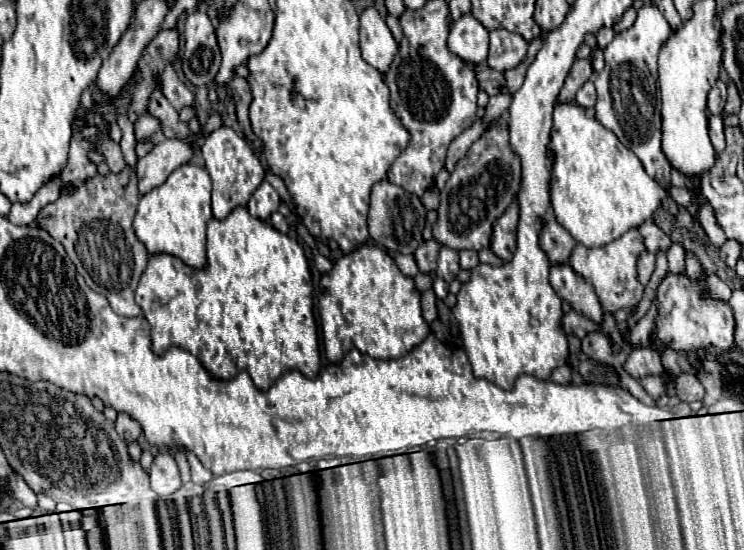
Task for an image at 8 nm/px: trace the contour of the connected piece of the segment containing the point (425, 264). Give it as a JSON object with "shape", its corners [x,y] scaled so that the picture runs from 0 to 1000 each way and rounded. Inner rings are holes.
{"shape":[[[582,435],[560,449],[560,456],[555,460],[555,467],[558,467],[558,478],[560,478],[560,485],[563,485],[566,496],[585,496],[590,453],[593,453],[593,445],[587,438],[582,438]]]}

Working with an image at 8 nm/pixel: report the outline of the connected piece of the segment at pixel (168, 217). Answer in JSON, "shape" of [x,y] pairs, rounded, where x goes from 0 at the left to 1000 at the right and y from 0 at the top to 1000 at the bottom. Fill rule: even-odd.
{"shape":[[[254,293],[249,300],[243,300],[241,307],[235,307],[222,333],[216,333],[214,340],[203,344],[200,351],[195,351],[187,365],[187,380],[179,402],[179,416],[181,427],[195,442],[200,460],[230,460],[235,467],[241,467],[249,482],[267,489],[276,482],[276,413],[278,402],[286,395],[284,387],[284,322],[278,318],[278,307],[262,293]]]}

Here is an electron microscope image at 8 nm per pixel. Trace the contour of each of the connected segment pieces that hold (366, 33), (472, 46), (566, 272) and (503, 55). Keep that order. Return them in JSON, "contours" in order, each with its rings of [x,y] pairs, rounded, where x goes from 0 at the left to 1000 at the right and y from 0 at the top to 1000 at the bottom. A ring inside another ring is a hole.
{"contours":[[[[501,13],[488,16],[483,35],[485,35],[485,53],[483,53],[485,100],[499,122],[517,133],[534,96],[534,75],[528,71],[520,42],[507,24],[507,16]]],[[[622,27],[622,35],[614,35],[603,53],[601,85],[622,111],[649,115],[655,107],[655,82],[657,56],[636,27]]],[[[751,478],[751,485],[741,485],[741,522],[746,533],[765,547],[767,558],[800,587],[810,584],[810,562],[805,558],[805,540],[789,507],[778,507],[773,493],[767,493],[765,478]]],[[[681,53],[660,56],[660,82],[657,82],[657,107],[655,118],[665,129],[681,129],[695,122],[708,104],[711,78]]]]}

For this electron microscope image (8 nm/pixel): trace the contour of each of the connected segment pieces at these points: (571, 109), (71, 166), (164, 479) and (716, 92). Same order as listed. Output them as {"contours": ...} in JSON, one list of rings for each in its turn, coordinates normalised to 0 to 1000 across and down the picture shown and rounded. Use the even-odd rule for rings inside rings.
{"contours":[[[[770,184],[770,187],[749,187],[749,191],[746,191],[746,202],[743,202],[743,238],[741,238],[741,271],[743,271],[743,278],[746,278],[746,296],[743,296],[743,315],[741,315],[741,373],[743,373],[743,384],[746,384],[746,398],[749,398],[749,402],[751,402],[751,409],[757,409],[757,413],[759,413],[759,416],[762,416],[762,420],[765,420],[765,424],[767,424],[767,427],[770,427],[770,431],[773,431],[773,438],[778,438],[778,442],[784,442],[784,445],[789,445],[789,449],[808,449],[808,445],[816,445],[816,442],[821,442],[821,438],[827,438],[827,435],[829,435],[829,431],[835,431],[835,427],[837,427],[837,424],[840,424],[840,420],[845,420],[845,416],[851,416],[851,413],[859,413],[859,409],[862,409],[862,405],[864,405],[864,402],[870,402],[870,398],[875,398],[875,391],[878,391],[878,384],[880,384],[880,380],[883,380],[883,376],[886,376],[886,369],[888,369],[888,362],[891,362],[891,358],[892,358],[892,356],[894,356],[894,351],[895,351],[895,349],[897,349],[897,351],[898,351],[898,353],[899,353],[899,355],[901,355],[901,356],[902,356],[902,358],[903,358],[903,360],[905,360],[905,355],[902,355],[902,340],[905,340],[905,344],[913,344],[913,340],[906,340],[906,338],[901,338],[901,340],[898,340],[898,344],[897,344],[897,345],[894,345],[894,344],[891,344],[891,342],[890,342],[890,340],[886,340],[886,336],[883,336],[883,329],[880,329],[880,325],[875,325],[875,322],[872,322],[872,318],[870,318],[870,315],[867,315],[867,307],[864,307],[864,300],[862,300],[862,293],[859,293],[859,285],[856,285],[856,282],[853,282],[853,278],[851,278],[851,275],[848,275],[848,271],[843,271],[843,267],[840,267],[840,264],[837,264],[837,260],[835,260],[835,256],[832,256],[832,253],[829,253],[829,249],[827,249],[827,242],[824,242],[824,238],[819,238],[819,235],[813,235],[813,231],[810,231],[810,227],[808,227],[808,224],[805,224],[805,220],[802,220],[802,216],[800,216],[800,213],[792,213],[792,209],[789,209],[789,202],[786,202],[786,198],[784,198],[784,195],[778,195],[778,191],[776,191],[776,187],[773,187],[773,184]]],[[[103,242],[95,253],[95,275],[93,275],[93,293],[82,315],[82,329],[85,336],[106,336],[109,329],[114,329],[117,322],[125,322],[130,311],[130,300],[125,300],[117,289],[117,275],[128,271],[122,260],[112,256],[112,249],[106,249]]],[[[214,820],[208,827],[200,867],[203,867],[203,889],[216,904],[230,900],[233,893],[238,893],[243,885],[238,842],[235,842],[233,827],[224,820]]],[[[966,144],[958,162],[953,165],[953,180],[950,180],[950,202],[956,209],[969,209],[972,195],[974,195],[974,180],[977,180],[977,158],[974,151]]]]}

